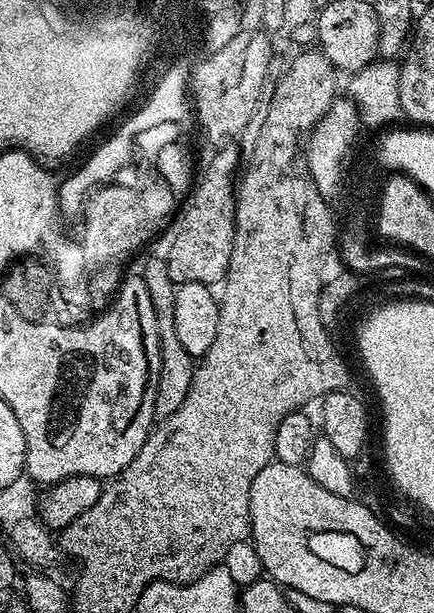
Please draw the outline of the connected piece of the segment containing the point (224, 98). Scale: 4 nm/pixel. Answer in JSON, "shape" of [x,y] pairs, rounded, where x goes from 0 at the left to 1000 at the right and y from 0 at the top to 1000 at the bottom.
{"shape":[[[541,62],[507,82],[488,82],[461,108],[447,109],[438,126],[438,152],[445,155],[445,181],[456,210],[495,235],[514,235],[539,219],[567,209],[578,191],[599,178],[597,158],[606,153],[606,139],[615,134],[615,119],[624,114],[624,82],[620,65]]]}

